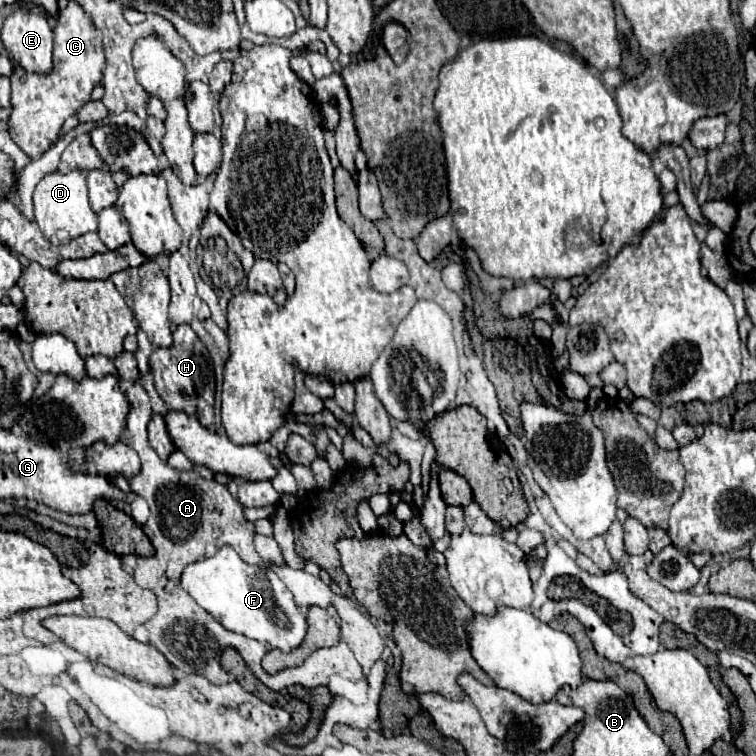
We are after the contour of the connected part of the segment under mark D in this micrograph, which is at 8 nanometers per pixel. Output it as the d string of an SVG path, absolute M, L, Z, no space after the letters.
M77 169L69 173L55 171L45 175L33 193L33 205L35 205L35 221L43 231L43 235L53 245L65 245L79 235L97 231L97 215L91 211L91 205L89 205L87 183L83 173Z

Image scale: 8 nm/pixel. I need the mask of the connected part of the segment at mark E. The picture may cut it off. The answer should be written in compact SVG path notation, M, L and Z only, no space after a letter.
M17 7L13 13L9 13L3 21L1 29L3 45L9 53L13 53L13 59L25 69L35 73L49 73L51 69L51 51L53 51L53 27L49 25L47 17L33 13L25 7Z

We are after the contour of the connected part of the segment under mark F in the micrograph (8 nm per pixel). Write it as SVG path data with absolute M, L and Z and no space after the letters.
M229 545L221 547L213 557L187 565L181 575L181 587L225 629L261 643L269 643L283 653L299 647L307 633L305 615L299 611L293 595L273 573L273 569L245 565L245 561L241 561Z

